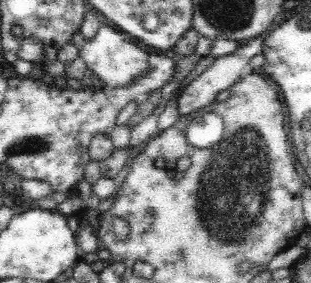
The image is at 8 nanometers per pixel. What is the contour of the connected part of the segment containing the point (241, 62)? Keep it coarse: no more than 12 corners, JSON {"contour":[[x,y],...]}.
{"contour":[[260,38],[219,56],[177,96],[180,119],[215,102],[261,52]]}

